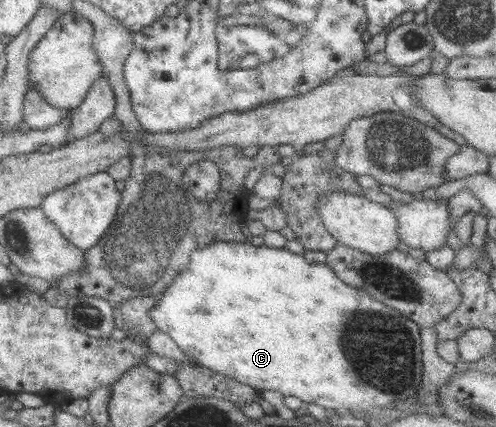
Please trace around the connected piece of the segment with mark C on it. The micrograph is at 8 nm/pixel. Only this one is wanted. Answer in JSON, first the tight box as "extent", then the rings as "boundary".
{"extent":[148,241,422,410],"boundary":[[[217,241],[204,247],[193,249],[186,269],[178,273],[170,285],[158,296],[154,307],[148,310],[148,318],[154,322],[156,330],[166,333],[176,343],[180,351],[188,358],[194,359],[198,365],[245,383],[257,390],[274,390],[283,396],[291,395],[301,399],[304,404],[314,403],[323,409],[333,410],[366,410],[371,407],[382,407],[396,401],[411,401],[416,395],[422,373],[420,362],[419,327],[399,311],[372,299],[364,290],[350,287],[340,281],[334,272],[324,263],[310,263],[304,256],[294,254],[285,247],[276,249],[264,244],[254,246],[250,241],[233,242]]]}

